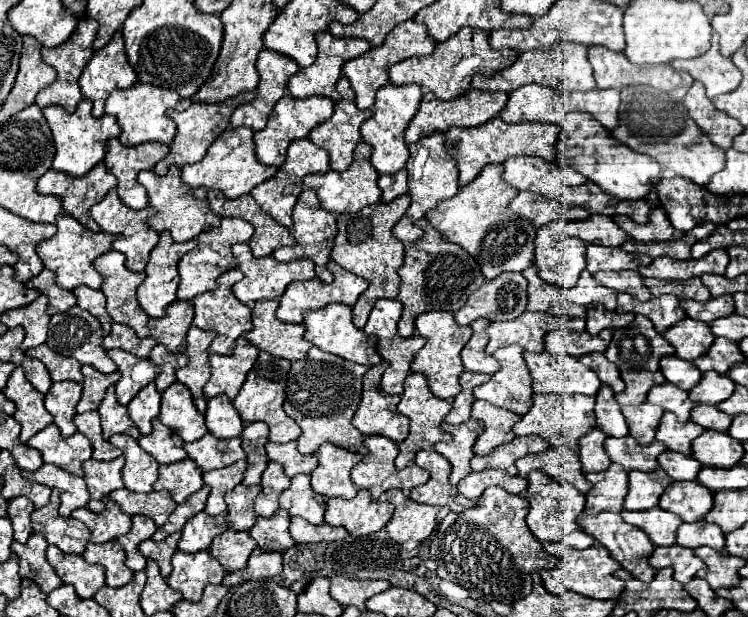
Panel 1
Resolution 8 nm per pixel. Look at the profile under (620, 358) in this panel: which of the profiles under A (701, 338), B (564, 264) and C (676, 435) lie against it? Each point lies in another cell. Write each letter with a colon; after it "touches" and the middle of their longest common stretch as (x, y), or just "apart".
A: touches (669, 342)
B: apart
C: apart

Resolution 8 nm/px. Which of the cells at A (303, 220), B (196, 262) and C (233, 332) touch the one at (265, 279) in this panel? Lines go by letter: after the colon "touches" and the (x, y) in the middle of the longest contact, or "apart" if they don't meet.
A: touches (298, 258)
B: touches (233, 253)
C: touches (233, 291)

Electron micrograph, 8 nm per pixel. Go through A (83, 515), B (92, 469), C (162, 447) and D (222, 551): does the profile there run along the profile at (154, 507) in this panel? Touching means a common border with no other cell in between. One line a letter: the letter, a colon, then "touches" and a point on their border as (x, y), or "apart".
A: touches (119, 506)
B: touches (115, 490)
C: apart
D: apart

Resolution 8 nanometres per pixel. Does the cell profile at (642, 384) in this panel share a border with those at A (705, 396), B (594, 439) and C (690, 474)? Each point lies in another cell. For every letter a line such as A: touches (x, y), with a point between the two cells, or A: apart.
A: apart
B: apart
C: apart

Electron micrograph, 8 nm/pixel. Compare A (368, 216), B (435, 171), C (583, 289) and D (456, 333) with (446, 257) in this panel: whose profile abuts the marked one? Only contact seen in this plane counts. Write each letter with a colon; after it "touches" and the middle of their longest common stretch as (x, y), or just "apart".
A: touches (397, 272)
B: touches (419, 228)
C: apart
D: touches (426, 312)

